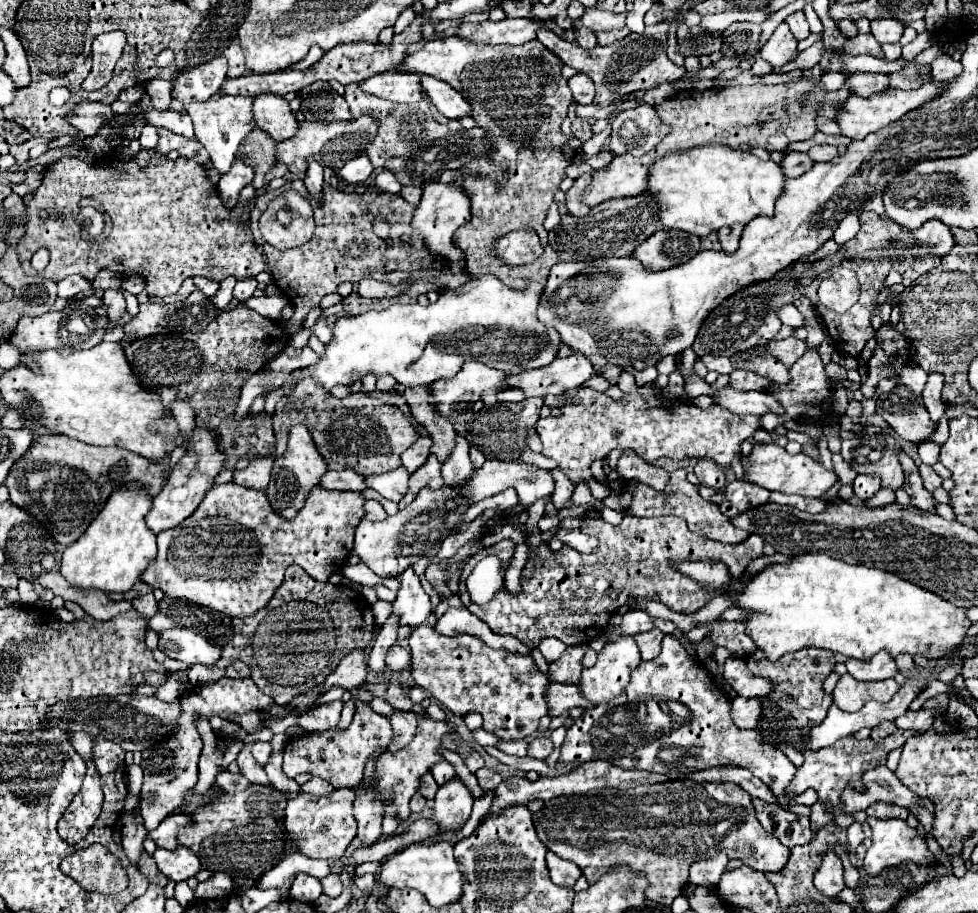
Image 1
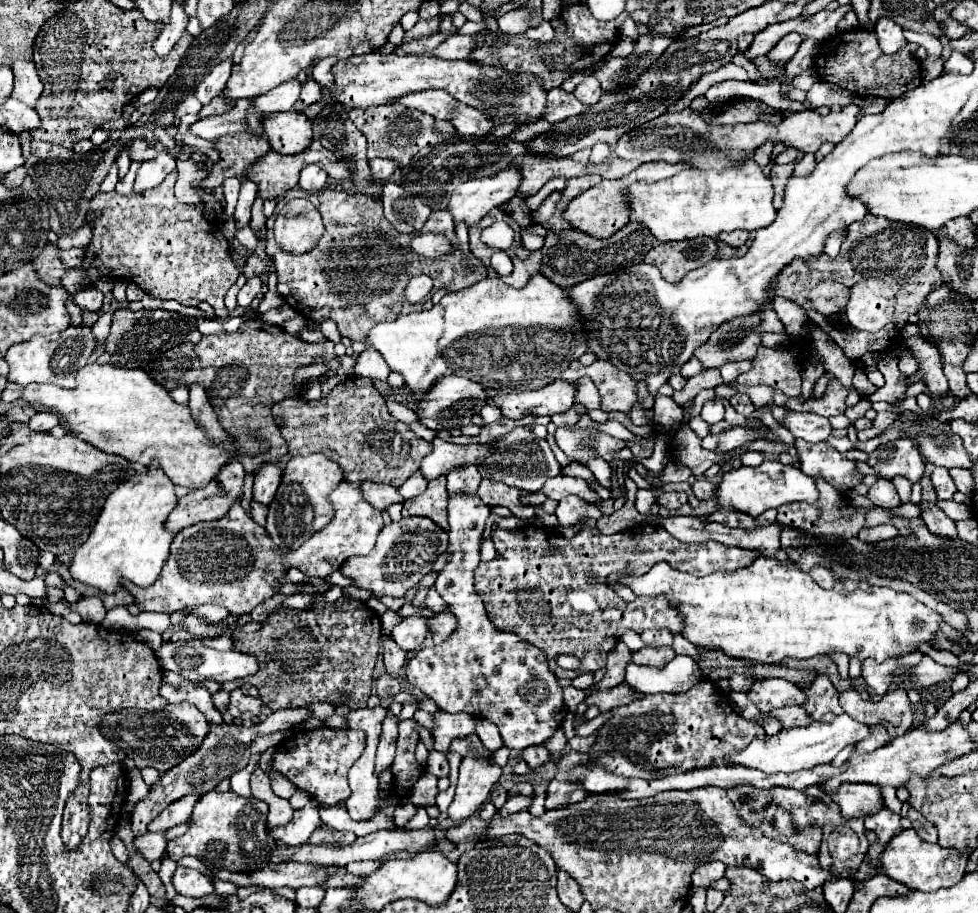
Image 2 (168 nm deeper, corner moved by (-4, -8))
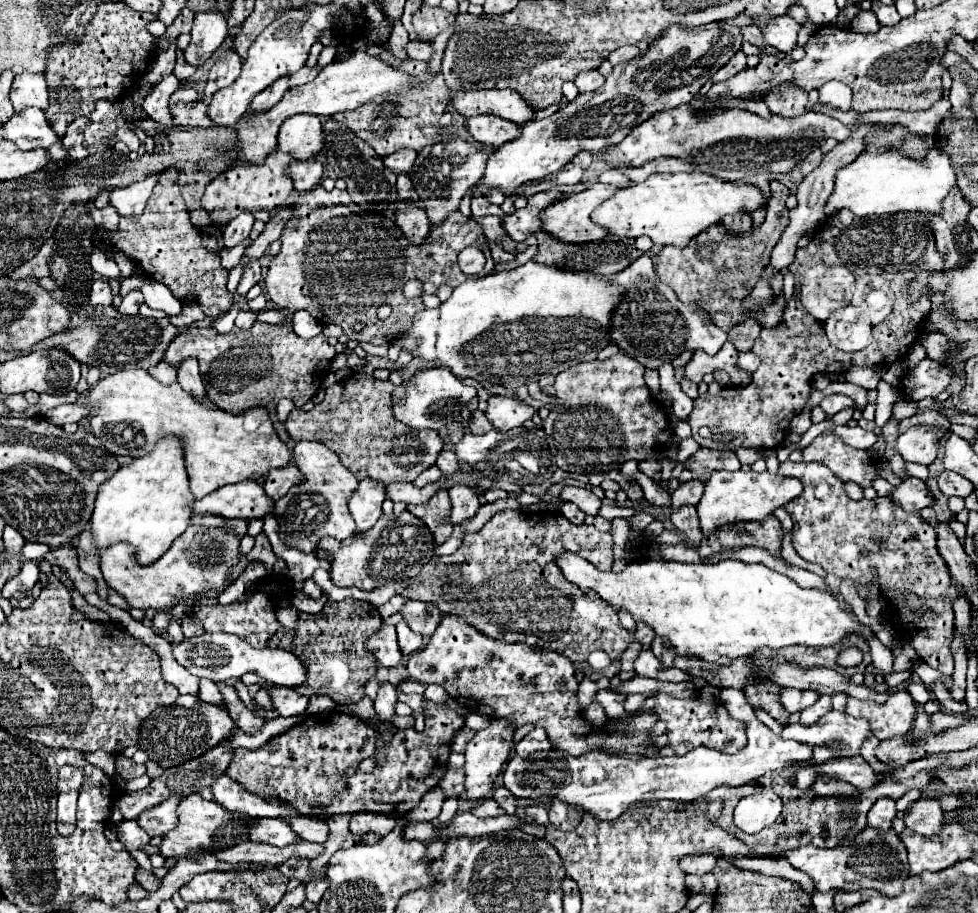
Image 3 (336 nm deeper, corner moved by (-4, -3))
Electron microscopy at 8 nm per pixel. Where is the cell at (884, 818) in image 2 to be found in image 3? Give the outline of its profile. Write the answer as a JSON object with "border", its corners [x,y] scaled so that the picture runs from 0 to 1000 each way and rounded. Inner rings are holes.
{"border":[[[900,874],[888,889],[888,905],[898,911],[906,911],[912,907],[912,898],[914,898],[916,889],[918,887],[916,887],[916,881],[912,874]]]}

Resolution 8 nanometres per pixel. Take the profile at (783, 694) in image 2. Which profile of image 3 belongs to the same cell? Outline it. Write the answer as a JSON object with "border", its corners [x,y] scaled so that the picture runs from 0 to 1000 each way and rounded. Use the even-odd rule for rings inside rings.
{"border":[[[800,754],[793,762],[806,780],[818,780],[838,765],[836,760],[832,760],[832,756],[814,756],[814,754]]]}

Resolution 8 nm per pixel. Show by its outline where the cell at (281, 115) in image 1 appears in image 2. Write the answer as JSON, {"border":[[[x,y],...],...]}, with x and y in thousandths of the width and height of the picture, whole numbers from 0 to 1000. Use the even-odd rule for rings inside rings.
{"border":[[[307,122],[278,124],[270,130],[270,143],[282,168],[303,170],[319,157],[319,133]]]}

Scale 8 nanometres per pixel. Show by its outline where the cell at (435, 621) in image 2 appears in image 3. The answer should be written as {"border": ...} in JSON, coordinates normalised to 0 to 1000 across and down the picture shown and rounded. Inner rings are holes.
{"border":[[[419,657],[417,662],[413,662],[409,666],[409,673],[413,675],[415,683],[423,692],[427,692],[427,694],[431,694],[436,699],[440,699],[444,694],[446,686],[450,683],[448,664],[442,662],[442,659],[425,659],[425,657]]]}

